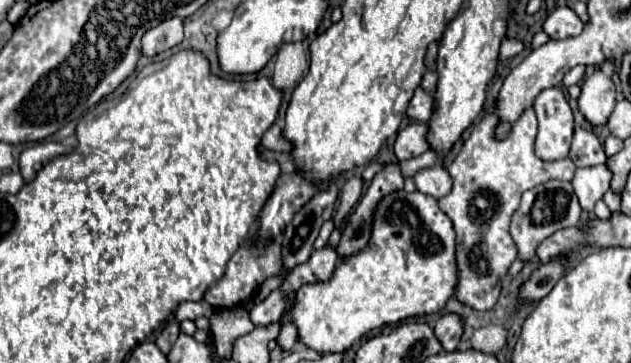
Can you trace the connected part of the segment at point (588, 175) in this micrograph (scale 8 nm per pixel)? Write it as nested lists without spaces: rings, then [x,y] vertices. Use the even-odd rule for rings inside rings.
[[[596,165],[596,167],[584,167],[576,169],[576,175],[572,179],[574,193],[578,201],[582,201],[584,211],[592,211],[594,203],[602,199],[602,195],[610,189],[612,173],[608,173],[608,165]]]

